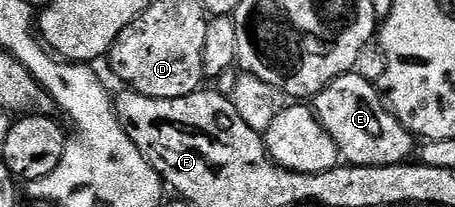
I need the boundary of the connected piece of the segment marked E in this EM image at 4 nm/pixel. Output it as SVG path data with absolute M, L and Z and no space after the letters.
M357 70L344 72L342 76L335 77L323 90L319 90L311 100L313 113L319 118L323 130L327 130L327 134L335 140L340 159L346 165L391 166L406 163L415 152L413 133L408 132L399 122L399 118L395 118L393 111L387 107L382 89L359 73Z

